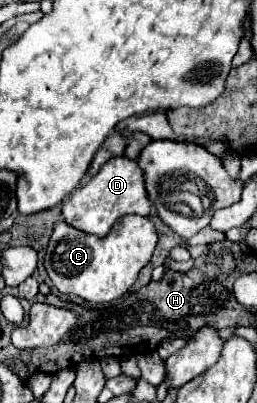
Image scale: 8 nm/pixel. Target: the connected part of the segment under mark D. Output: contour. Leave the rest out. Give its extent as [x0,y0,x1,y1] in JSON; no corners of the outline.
[61,155,153,237]

